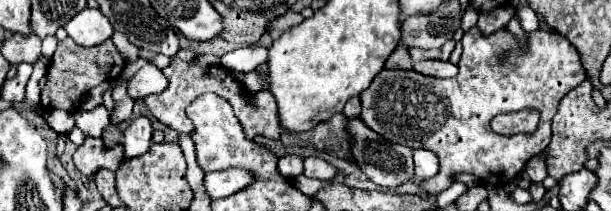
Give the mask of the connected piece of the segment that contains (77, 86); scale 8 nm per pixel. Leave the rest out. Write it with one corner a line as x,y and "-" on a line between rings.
66,37
64,41
58,43
50,65
48,65
48,73
46,73
46,85
42,87
42,101
40,105
44,109
64,109
68,113
78,111
82,97
96,85
104,83
104,81
112,81
116,79
122,69
124,69
124,59
120,57
116,45
112,43
112,39
104,41
102,45
96,47
82,47
78,43
74,43
70,37

